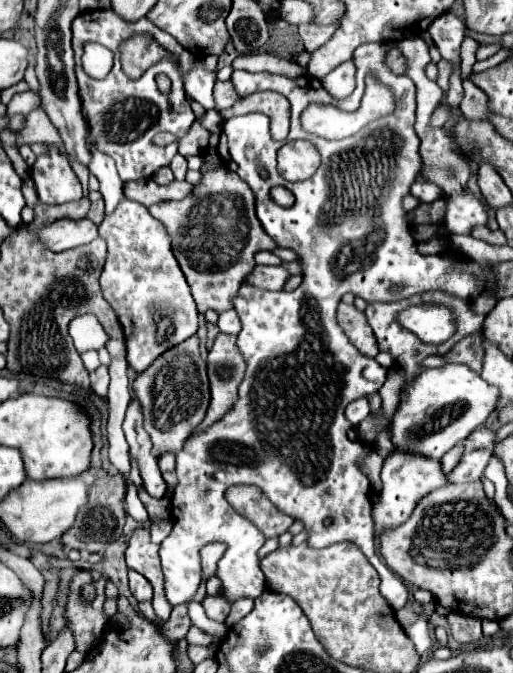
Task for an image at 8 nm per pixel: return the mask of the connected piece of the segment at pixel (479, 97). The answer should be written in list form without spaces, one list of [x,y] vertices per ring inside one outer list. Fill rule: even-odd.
[[[464,81],[464,99],[460,103],[460,111],[472,119],[488,119],[488,97],[482,89],[478,89],[472,81]]]

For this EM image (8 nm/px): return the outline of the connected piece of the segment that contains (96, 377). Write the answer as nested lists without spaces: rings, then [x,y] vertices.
[[[102,365],[96,373],[92,373],[90,375],[90,381],[92,381],[92,389],[94,389],[94,393],[98,393],[98,395],[106,395],[108,393],[108,385],[110,385],[110,377],[108,377],[108,369]]]

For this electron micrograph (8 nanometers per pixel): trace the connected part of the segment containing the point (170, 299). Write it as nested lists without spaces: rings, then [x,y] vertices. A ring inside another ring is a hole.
[[[124,199],[116,211],[102,221],[98,231],[108,243],[100,287],[124,329],[128,363],[142,373],[166,349],[196,334],[199,312],[186,277],[172,255],[166,229],[142,203]]]

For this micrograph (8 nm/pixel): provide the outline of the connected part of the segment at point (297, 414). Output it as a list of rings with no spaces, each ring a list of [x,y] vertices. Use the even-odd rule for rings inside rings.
[[[366,43],[360,45],[354,51],[354,65],[356,65],[356,87],[352,95],[346,99],[332,97],[318,79],[310,75],[300,77],[284,77],[274,73],[248,73],[248,71],[232,71],[232,85],[238,93],[238,97],[248,97],[256,91],[272,89],[282,93],[292,107],[292,129],[288,133],[286,141],[292,139],[308,139],[316,145],[316,149],[322,155],[322,163],[318,171],[302,183],[290,183],[280,177],[276,171],[276,151],[282,147],[280,141],[274,141],[270,137],[270,123],[268,117],[262,113],[246,113],[238,117],[230,117],[220,133],[220,145],[218,153],[228,169],[238,173],[242,181],[246,181],[256,197],[256,215],[264,227],[264,231],[280,243],[280,247],[292,249],[298,255],[300,269],[302,269],[302,283],[298,289],[290,293],[274,293],[274,291],[262,291],[254,289],[250,285],[242,285],[240,297],[234,301],[234,309],[242,321],[242,331],[238,333],[237,345],[240,353],[246,361],[246,375],[238,387],[238,399],[234,407],[216,421],[210,429],[204,429],[204,433],[196,433],[186,439],[186,445],[178,453],[176,461],[176,477],[178,485],[172,497],[172,515],[174,515],[174,527],[170,535],[160,545],[160,559],[164,569],[164,587],[166,587],[166,599],[172,607],[182,605],[190,601],[200,585],[202,579],[202,565],[200,565],[200,549],[206,543],[226,543],[228,549],[217,565],[216,577],[222,579],[222,591],[228,597],[228,601],[236,601],[240,597],[258,597],[266,586],[265,577],[260,569],[260,560],[256,557],[258,549],[264,545],[266,537],[240,513],[232,509],[232,505],[224,499],[224,491],[230,485],[248,483],[260,487],[272,503],[286,515],[290,515],[294,521],[304,523],[306,531],[306,543],[314,549],[324,549],[334,543],[356,543],[360,551],[366,555],[366,559],[372,563],[372,567],[378,571],[380,577],[380,593],[388,601],[388,605],[398,611],[408,601],[408,589],[402,583],[402,579],[392,573],[382,559],[376,555],[376,543],[374,543],[374,527],[372,527],[372,503],[368,497],[370,481],[368,477],[358,469],[356,461],[368,453],[370,445],[362,443],[354,425],[344,417],[344,409],[350,401],[368,397],[370,393],[376,393],[384,381],[386,381],[386,367],[382,367],[376,359],[362,355],[342,333],[342,329],[336,323],[336,307],[344,293],[376,293],[376,301],[396,301],[396,297],[408,299],[418,293],[426,293],[428,289],[450,293],[452,297],[464,297],[466,301],[472,301],[480,295],[480,285],[472,275],[460,269],[454,261],[450,261],[444,255],[420,255],[416,251],[414,237],[410,233],[410,223],[406,221],[406,211],[402,207],[404,195],[410,193],[412,183],[418,179],[418,173],[422,171],[422,157],[418,157],[418,135],[414,131],[414,117],[416,117],[416,87],[410,77],[406,75],[394,75],[384,65],[386,53],[392,49],[392,43]],[[366,75],[378,77],[380,83],[390,87],[396,99],[394,113],[380,117],[378,121],[366,125],[366,129],[358,131],[352,137],[340,139],[340,141],[328,141],[310,133],[304,133],[300,127],[300,113],[304,111],[304,103],[332,103],[344,111],[352,111],[360,105],[362,93],[364,93],[364,79]],[[266,169],[268,179],[262,179],[258,171]],[[274,185],[282,185],[292,191],[294,205],[292,207],[280,207],[270,199],[270,189]],[[392,285],[402,285],[398,293],[390,293]],[[332,517],[332,525],[326,527],[324,519]]]

